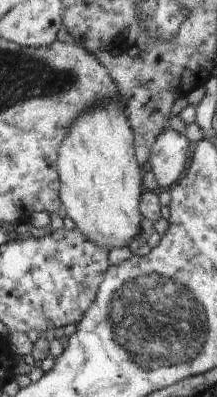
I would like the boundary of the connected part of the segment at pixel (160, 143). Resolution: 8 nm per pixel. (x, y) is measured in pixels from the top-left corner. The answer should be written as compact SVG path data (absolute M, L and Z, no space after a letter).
M171 129L163 130L156 136L150 148L148 162L157 187L166 190L175 185L186 166L188 144L184 135Z

